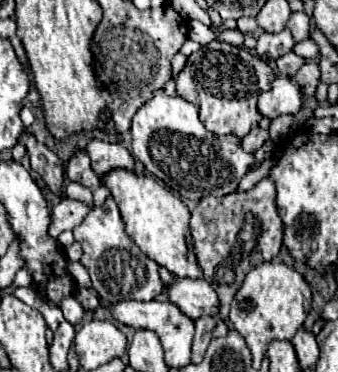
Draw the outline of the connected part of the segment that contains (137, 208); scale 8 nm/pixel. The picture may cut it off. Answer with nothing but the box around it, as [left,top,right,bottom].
[93,170,203,280]

